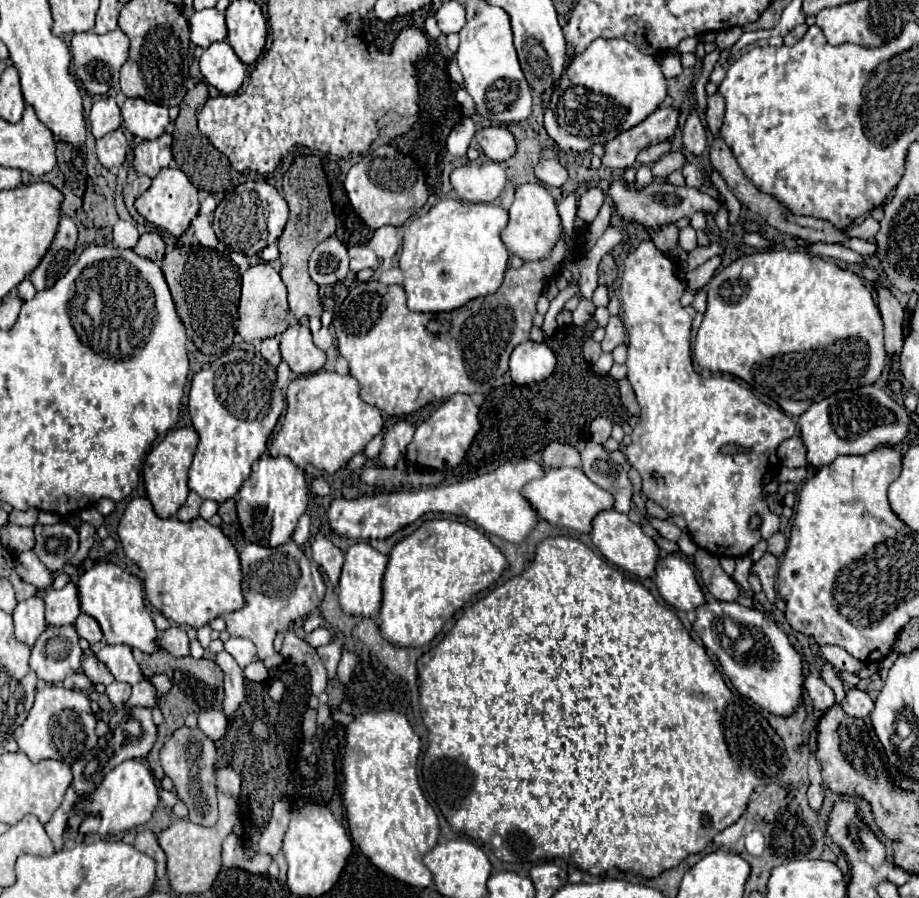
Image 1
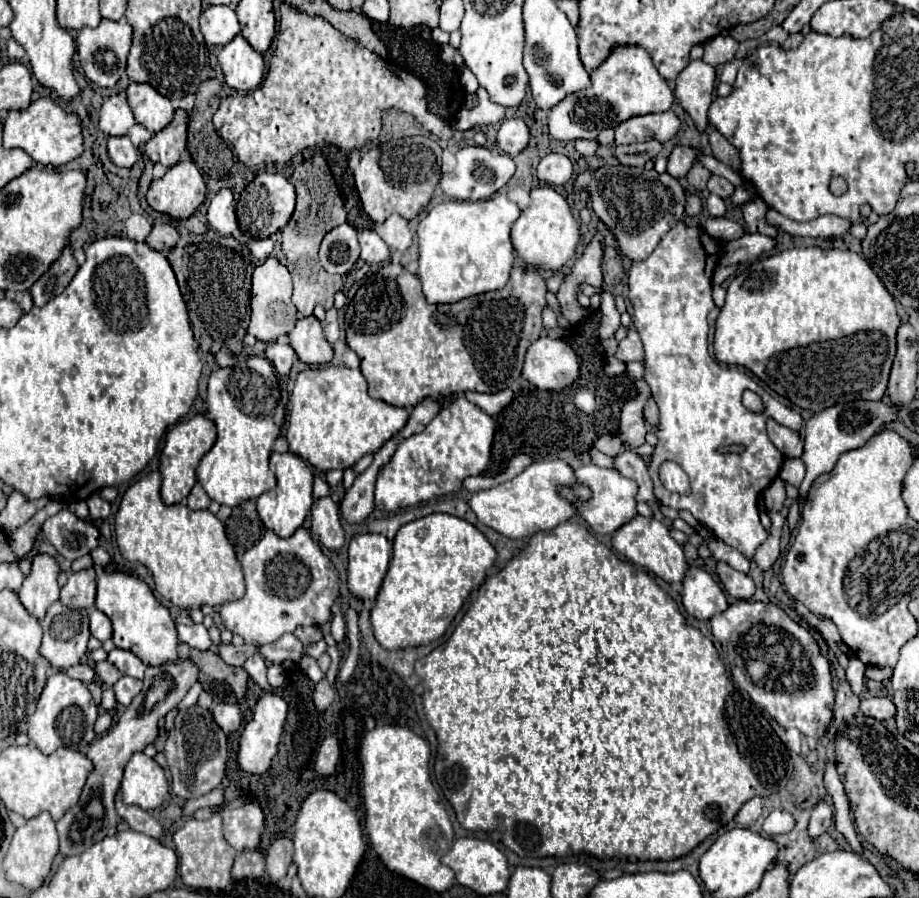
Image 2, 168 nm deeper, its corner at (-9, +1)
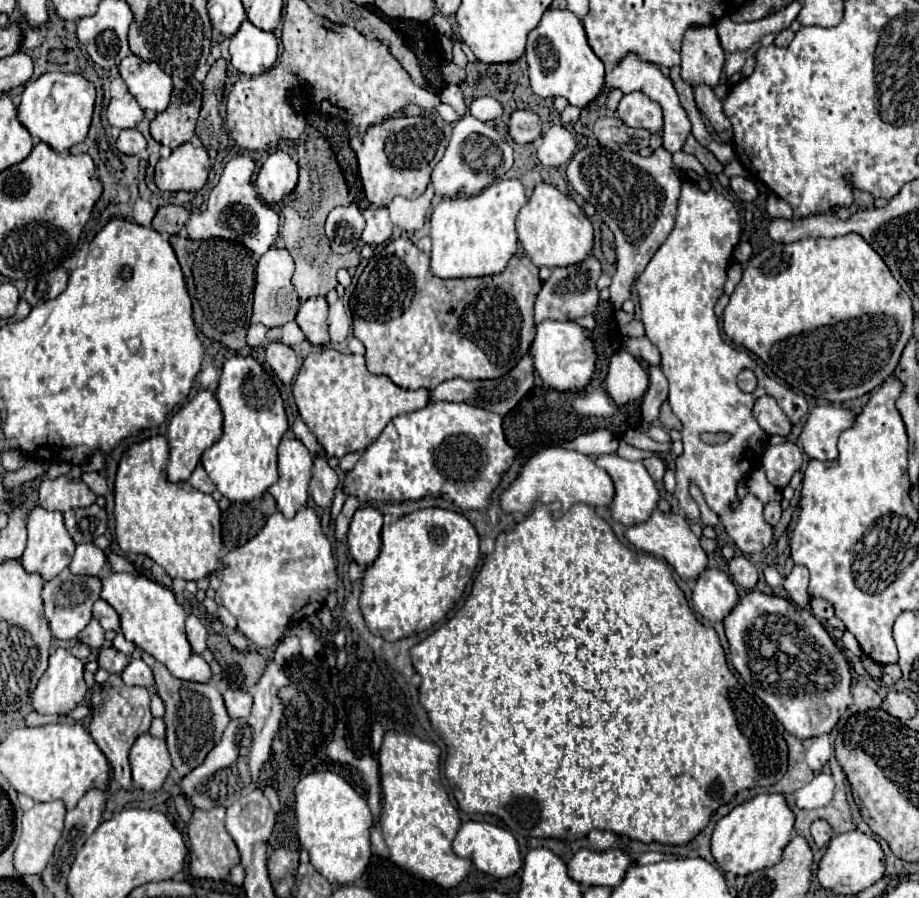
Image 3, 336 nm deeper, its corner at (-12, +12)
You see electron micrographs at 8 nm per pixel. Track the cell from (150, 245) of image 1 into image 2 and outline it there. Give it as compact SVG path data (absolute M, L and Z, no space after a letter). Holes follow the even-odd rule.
M158 224L146 238L146 244L158 252L168 252L178 242L178 232L172 224Z

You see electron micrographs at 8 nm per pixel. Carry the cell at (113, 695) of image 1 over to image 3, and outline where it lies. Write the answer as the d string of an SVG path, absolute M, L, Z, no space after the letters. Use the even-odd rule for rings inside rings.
M133 657L129 661L129 665L123 669L121 673L121 679L125 685L141 685L141 687L147 687L151 689L153 687L153 673L151 673L151 667L141 659L141 657Z

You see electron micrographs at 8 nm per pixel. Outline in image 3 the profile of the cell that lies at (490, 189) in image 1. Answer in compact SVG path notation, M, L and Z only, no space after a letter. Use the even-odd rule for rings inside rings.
M465 115L461 121L457 121L451 135L451 143L447 145L443 159L433 169L431 183L435 187L435 193L443 197L477 195L481 189L485 189L495 179L505 175L511 169L511 165L513 165L511 145L503 141L491 125L477 121L471 115Z

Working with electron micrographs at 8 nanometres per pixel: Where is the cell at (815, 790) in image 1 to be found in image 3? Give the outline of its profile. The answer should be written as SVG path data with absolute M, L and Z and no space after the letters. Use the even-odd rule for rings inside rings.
M815 819L811 823L811 835L813 835L813 841L817 843L817 847L823 847L831 837L831 825L825 819Z

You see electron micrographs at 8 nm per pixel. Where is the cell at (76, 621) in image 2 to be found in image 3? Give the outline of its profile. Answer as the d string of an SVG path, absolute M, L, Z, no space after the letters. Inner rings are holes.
M67 569L61 571L53 581L45 583L43 601L45 601L45 617L49 621L51 635L63 641L77 639L77 635L91 621L91 607L99 599L99 593L101 593L101 581L97 577L77 577L71 575Z

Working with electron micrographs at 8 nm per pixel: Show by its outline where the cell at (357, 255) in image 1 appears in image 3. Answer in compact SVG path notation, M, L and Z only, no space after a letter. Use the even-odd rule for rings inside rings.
M369 207L363 211L363 217L365 217L367 225L363 229L361 239L367 245L379 245L379 243L389 241L393 225L389 219L389 211L385 207Z

